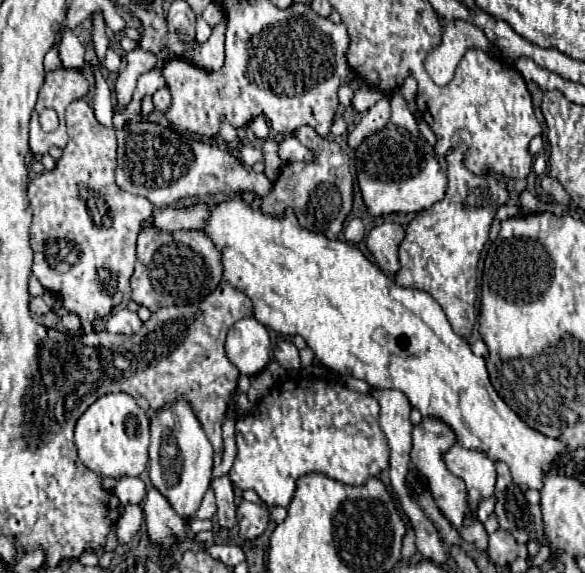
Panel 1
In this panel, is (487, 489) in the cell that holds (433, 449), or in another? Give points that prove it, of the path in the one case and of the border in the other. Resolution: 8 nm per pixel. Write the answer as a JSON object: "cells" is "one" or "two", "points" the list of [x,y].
{"cells":"two","points":[[456,444],[452,445],[452,448],[449,448],[444,453],[444,461],[450,473],[464,480],[469,495],[469,504],[471,510],[473,510]]}

